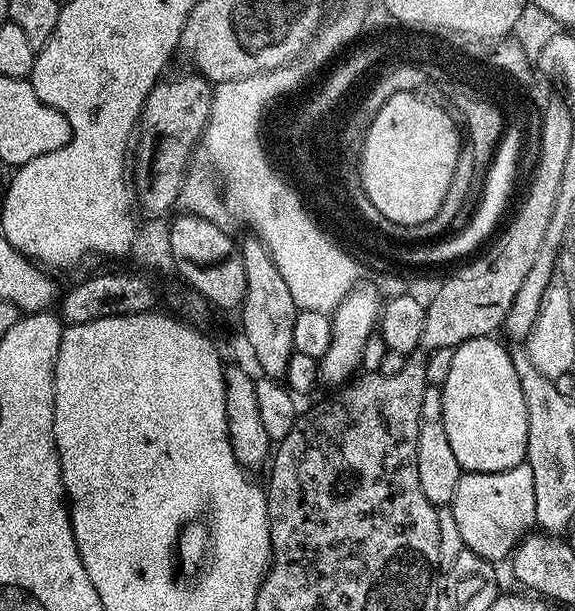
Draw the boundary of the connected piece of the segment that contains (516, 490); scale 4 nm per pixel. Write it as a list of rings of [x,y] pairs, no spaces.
[[[526,462],[502,472],[462,472],[451,511],[455,526],[459,526],[461,543],[468,551],[490,562],[508,561],[537,522],[535,474]]]

